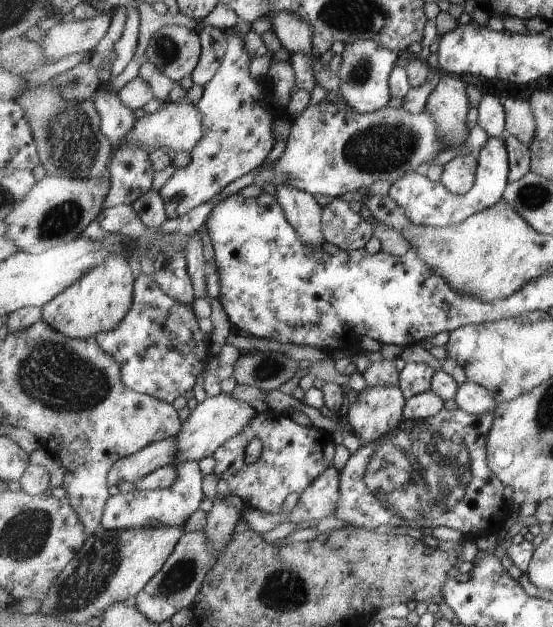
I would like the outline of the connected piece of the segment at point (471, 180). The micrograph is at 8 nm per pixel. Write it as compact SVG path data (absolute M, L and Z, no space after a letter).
M474 155L456 156L443 166L440 181L455 194L465 194L474 187L480 158Z

